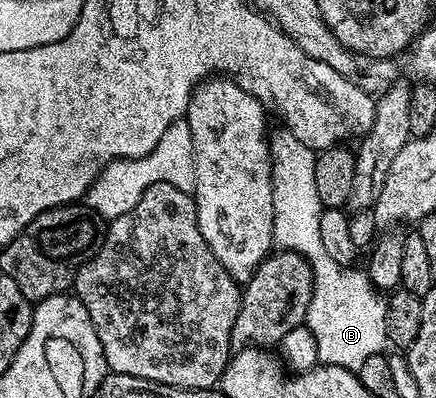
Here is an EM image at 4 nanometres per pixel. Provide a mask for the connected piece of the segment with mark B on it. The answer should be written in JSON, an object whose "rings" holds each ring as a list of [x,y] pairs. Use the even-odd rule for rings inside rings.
{"rings":[[[278,125],[269,132],[270,180],[273,189],[273,246],[277,250],[300,253],[313,271],[313,293],[308,305],[305,325],[313,333],[318,347],[318,359],[323,366],[348,368],[357,372],[369,357],[383,354],[389,344],[385,298],[379,294],[363,270],[354,271],[333,260],[321,243],[320,217],[322,202],[316,188],[316,153],[308,149],[287,127]]]}

